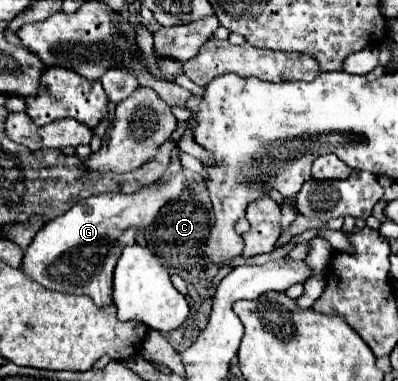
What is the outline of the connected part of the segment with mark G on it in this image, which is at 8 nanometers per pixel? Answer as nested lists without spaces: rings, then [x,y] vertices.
[[[182,172],[168,182],[156,182],[134,194],[98,194],[90,196],[66,214],[46,222],[34,236],[34,242],[26,248],[22,258],[22,270],[34,278],[34,282],[46,286],[46,290],[88,296],[96,306],[112,304],[112,270],[122,254],[122,248],[134,244],[138,230],[146,230],[158,216],[160,208],[180,196],[184,186]]]

